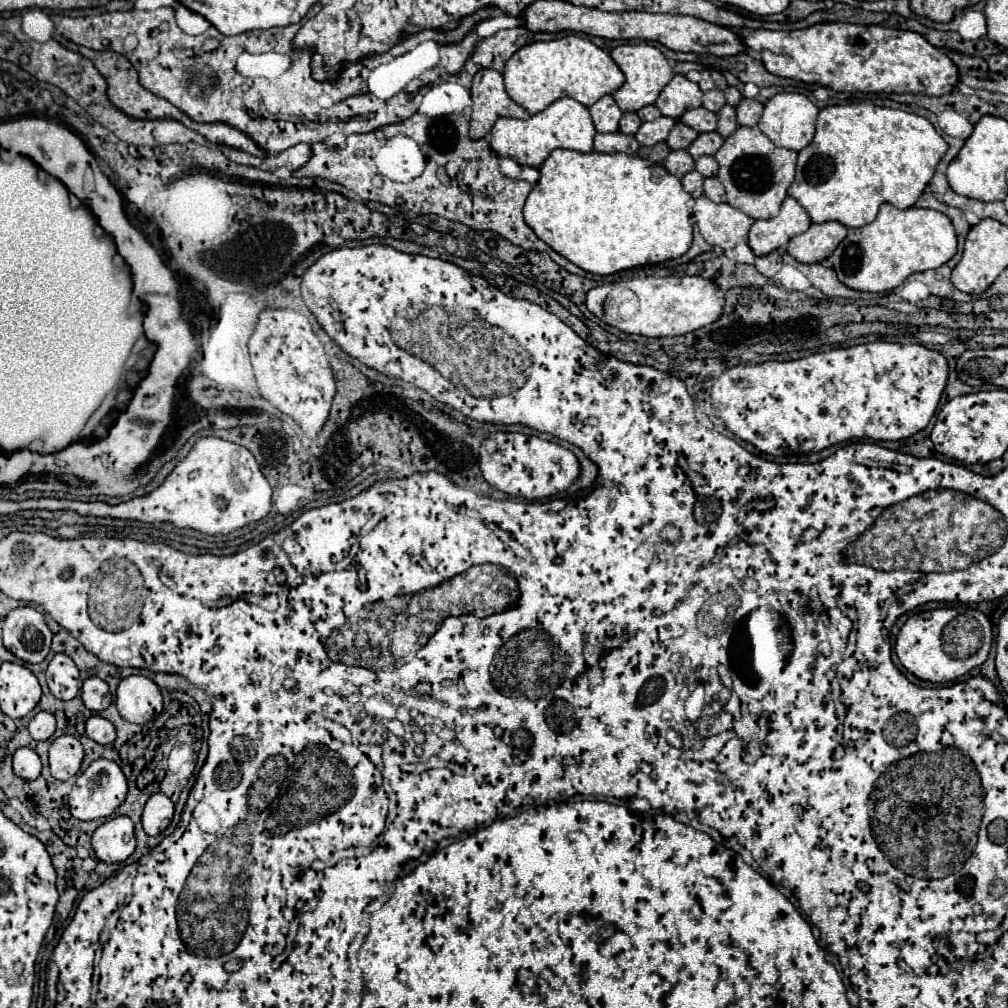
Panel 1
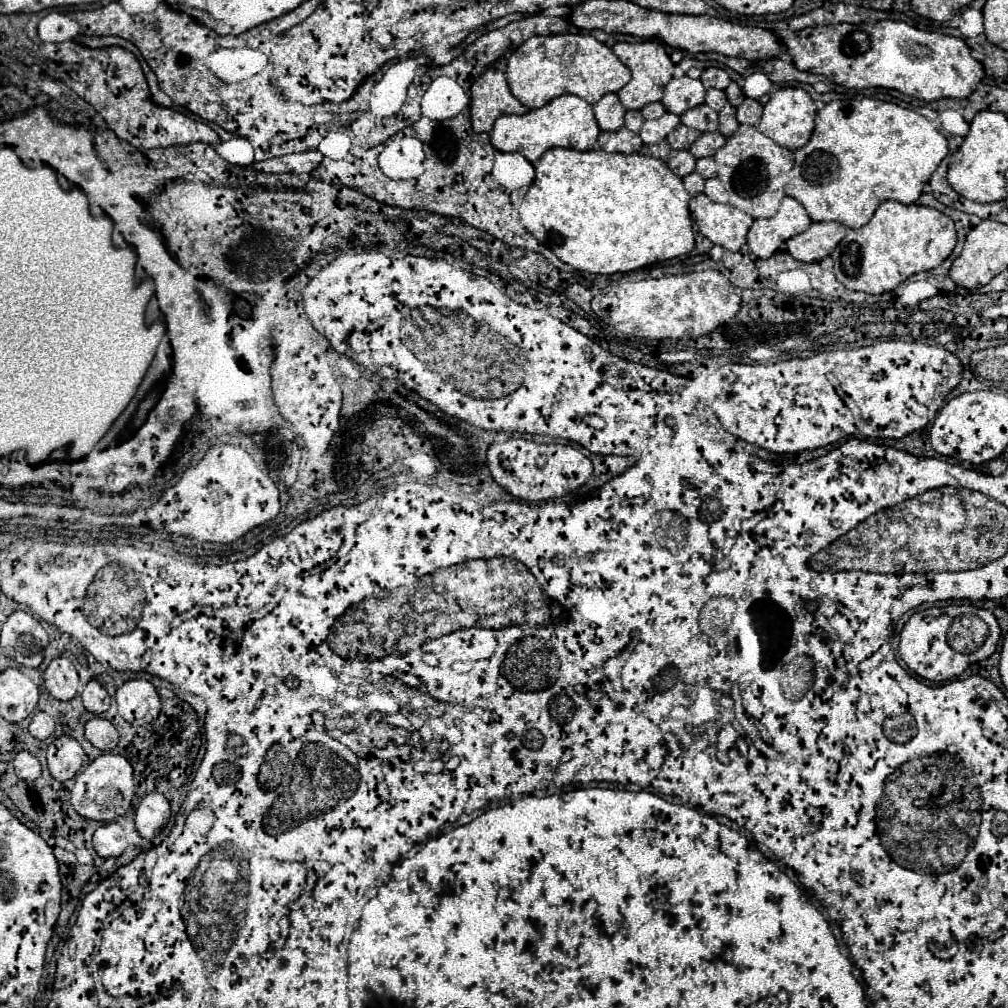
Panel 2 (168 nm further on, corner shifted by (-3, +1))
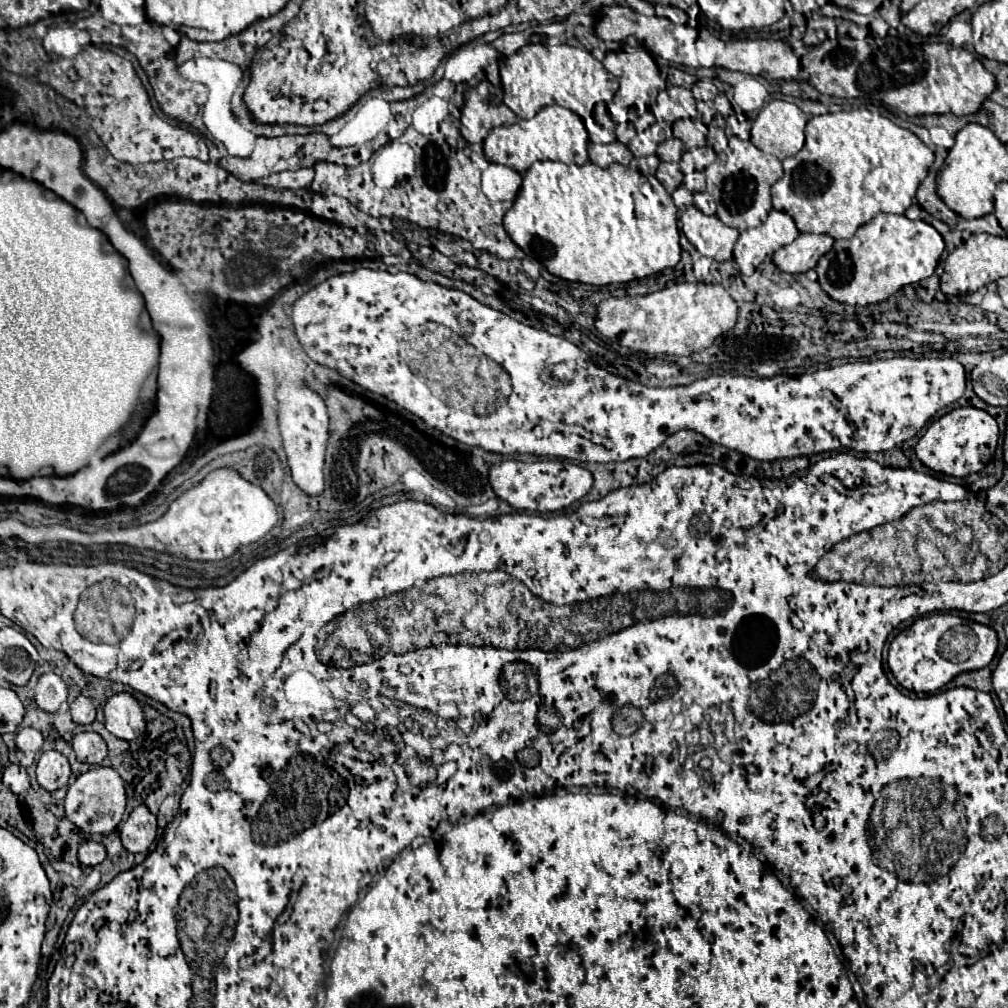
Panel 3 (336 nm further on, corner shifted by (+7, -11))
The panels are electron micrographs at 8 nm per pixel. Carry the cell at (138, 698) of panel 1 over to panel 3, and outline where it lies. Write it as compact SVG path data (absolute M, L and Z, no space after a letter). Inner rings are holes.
M117 693L105 703L105 727L119 739L131 741L145 731L145 715L131 693Z

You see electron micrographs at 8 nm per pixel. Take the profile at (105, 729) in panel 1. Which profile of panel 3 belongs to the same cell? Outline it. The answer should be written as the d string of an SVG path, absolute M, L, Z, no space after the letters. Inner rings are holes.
M83 731L73 737L73 749L81 763L99 765L107 757L107 745L99 733Z

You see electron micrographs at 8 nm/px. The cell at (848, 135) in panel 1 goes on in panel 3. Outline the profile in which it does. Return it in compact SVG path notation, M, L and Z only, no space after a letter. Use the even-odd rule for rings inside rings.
M855 109L817 115L805 127L803 149L783 161L785 175L771 187L773 207L789 213L801 233L825 233L833 239L851 239L857 227L877 213L905 213L913 203L919 183L927 177L933 159L933 151L915 133L897 127L880 112Z

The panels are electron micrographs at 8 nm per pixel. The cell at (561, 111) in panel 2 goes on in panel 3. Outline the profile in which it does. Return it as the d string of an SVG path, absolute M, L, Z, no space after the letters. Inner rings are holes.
M549 105L543 107L533 119L527 121L517 121L513 125L503 125L495 127L487 139L483 141L485 157L491 163L501 163L507 165L519 173L525 173L537 159L551 159L551 161L561 161L561 163L575 163L583 165L589 161L587 157L587 145L589 145L589 135L587 129L581 121L579 115L573 111L559 107L559 105Z

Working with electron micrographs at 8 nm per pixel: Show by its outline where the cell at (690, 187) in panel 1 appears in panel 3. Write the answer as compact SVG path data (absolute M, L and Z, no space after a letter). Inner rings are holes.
M679 185L679 187L671 193L671 196L679 211L685 211L687 207L693 205L693 193L691 193L685 185Z

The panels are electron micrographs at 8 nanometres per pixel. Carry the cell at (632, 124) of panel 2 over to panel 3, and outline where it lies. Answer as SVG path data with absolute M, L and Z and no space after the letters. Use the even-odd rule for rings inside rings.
M627 122L627 125L623 125L623 123L616 124L615 134L618 141L621 143L629 143L631 141L631 137L633 137L633 127L629 125L631 122Z

